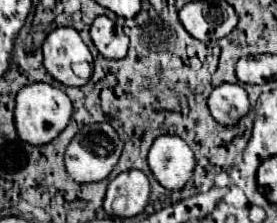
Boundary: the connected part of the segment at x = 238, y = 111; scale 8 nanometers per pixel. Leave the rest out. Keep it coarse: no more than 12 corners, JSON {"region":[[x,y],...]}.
{"region":[[223,83],[209,95],[221,125],[235,125],[249,109],[241,85]]}

